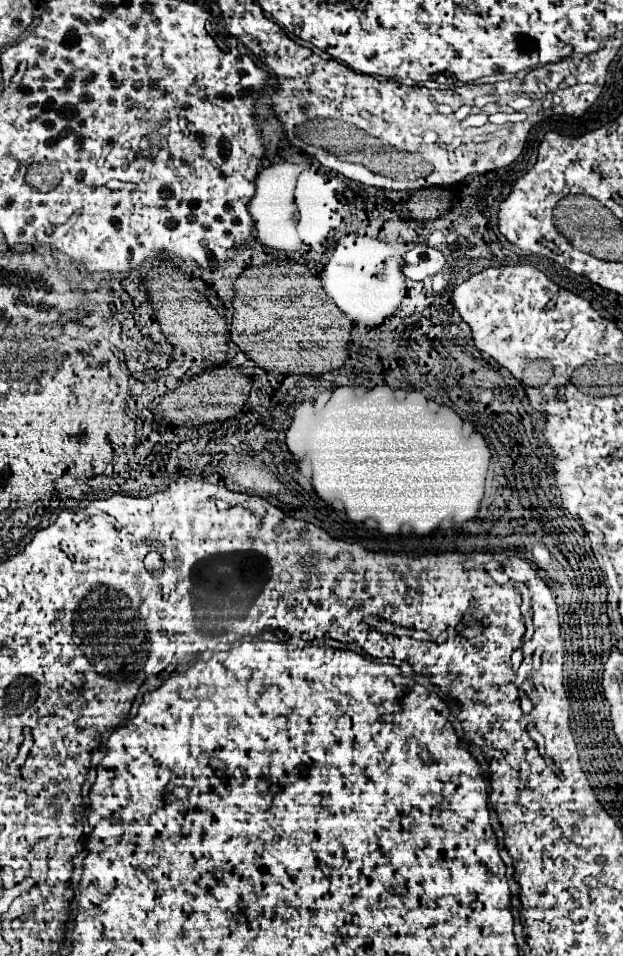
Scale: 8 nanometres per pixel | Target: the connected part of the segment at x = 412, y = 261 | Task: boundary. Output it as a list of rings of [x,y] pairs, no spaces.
[[[415,246],[405,252],[403,276],[409,280],[425,280],[427,276],[437,274],[445,266],[445,256],[429,246]]]

